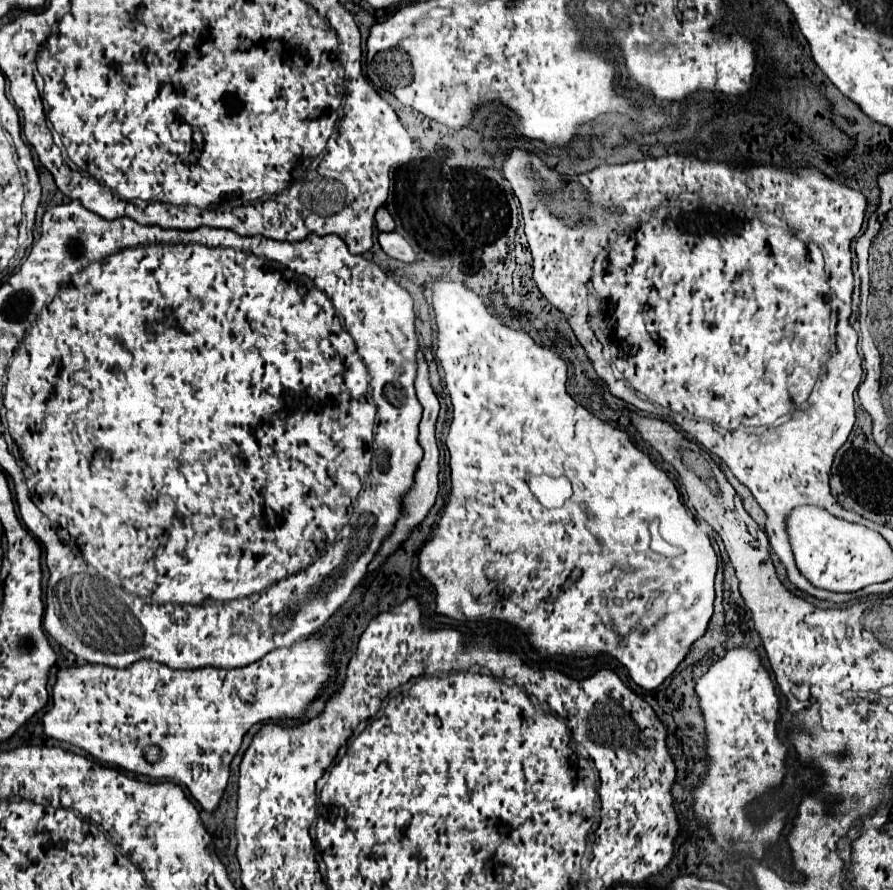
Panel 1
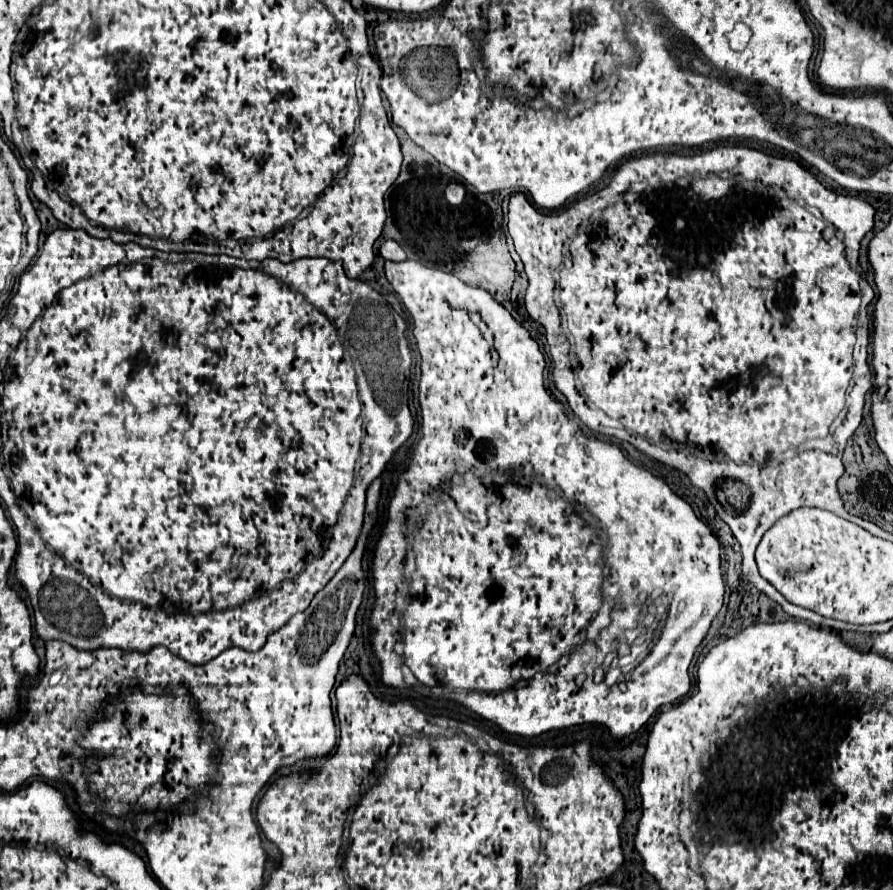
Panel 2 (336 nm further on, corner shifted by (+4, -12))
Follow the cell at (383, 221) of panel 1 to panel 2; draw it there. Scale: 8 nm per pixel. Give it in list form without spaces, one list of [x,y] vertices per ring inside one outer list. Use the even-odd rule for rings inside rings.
[[[392,239],[382,241],[382,245],[380,245],[380,255],[382,255],[384,259],[388,259],[388,261],[406,261],[406,253],[404,253],[402,247],[400,247],[396,241],[392,241]]]

